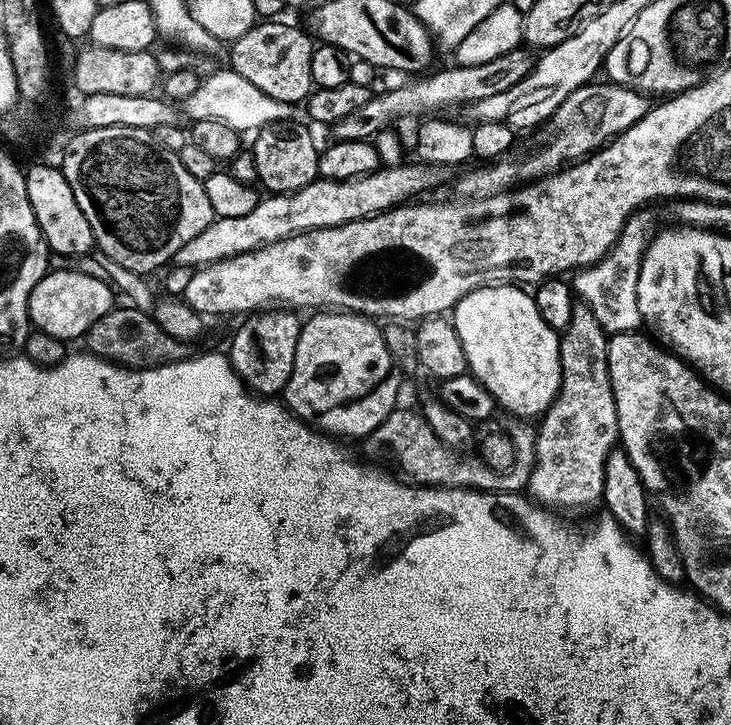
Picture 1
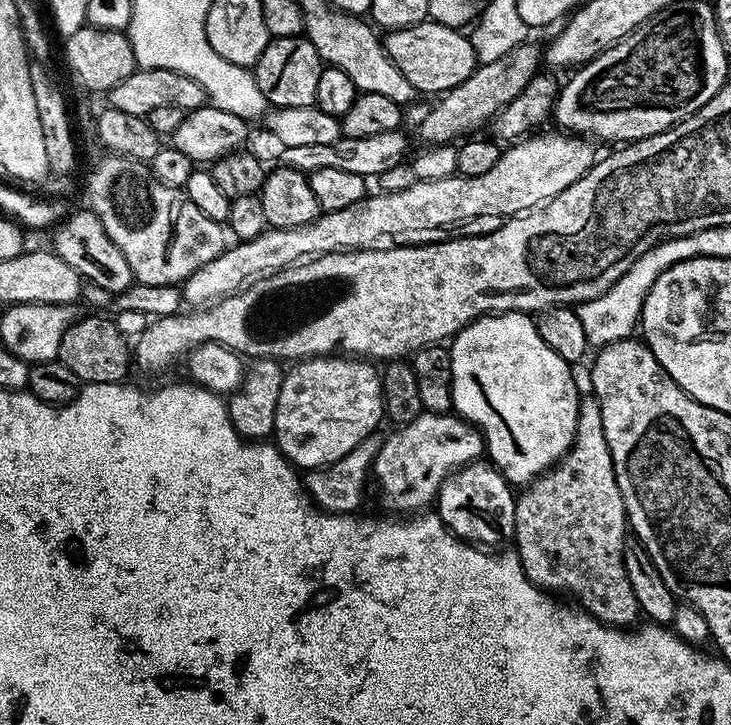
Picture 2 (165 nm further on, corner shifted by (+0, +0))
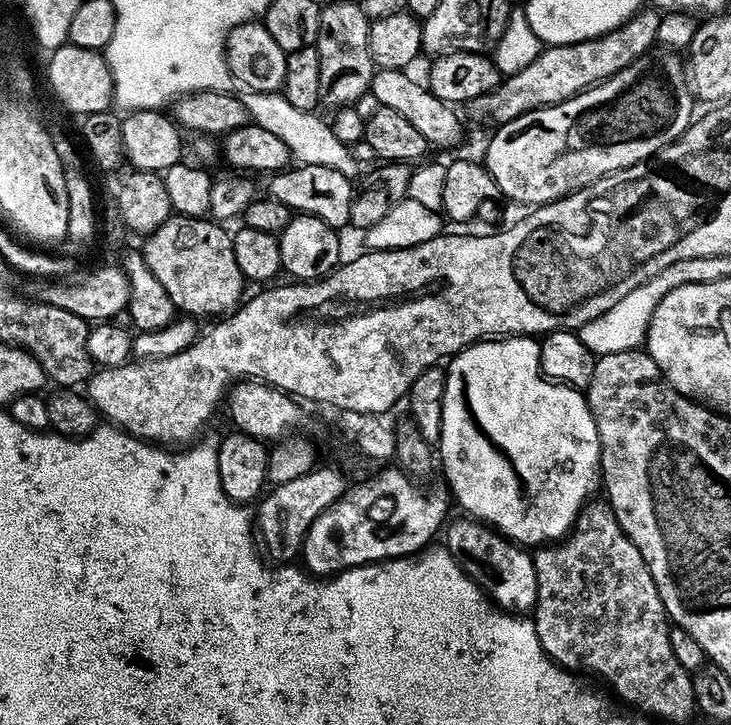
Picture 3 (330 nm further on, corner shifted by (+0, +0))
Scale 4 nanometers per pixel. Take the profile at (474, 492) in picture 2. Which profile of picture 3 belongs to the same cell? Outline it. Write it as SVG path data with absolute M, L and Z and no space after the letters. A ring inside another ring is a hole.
M463 518L447 525L446 547L473 582L480 587L497 608L513 614L528 614L535 609L538 574L534 570L533 553L503 536L483 520Z

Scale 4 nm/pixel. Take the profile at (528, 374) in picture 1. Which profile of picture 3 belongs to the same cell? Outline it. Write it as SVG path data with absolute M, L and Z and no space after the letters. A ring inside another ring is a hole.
M511 334L503 338L485 338L477 343L471 344L469 348L463 348L461 352L456 353L451 357L446 364L446 390L444 391L444 405L442 406L442 434L440 435L440 442L438 445L438 460L442 465L444 463L444 476L447 487L450 489L450 496L453 501L456 500L465 508L467 515L473 520L483 520L490 528L495 528L496 531L501 532L503 536L508 537L514 543L521 546L547 546L553 542L559 542L572 531L572 525L576 523L578 514L584 508L589 500L597 495L598 485L601 483L602 477L600 475L600 439L598 438L598 430L596 423L592 417L592 411L588 405L588 397L581 389L571 388L568 384L557 384L555 380L549 380L547 376L540 371L540 340L531 336L513 336Z

